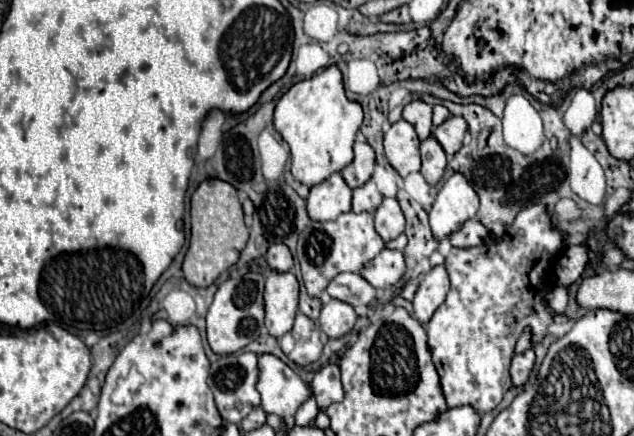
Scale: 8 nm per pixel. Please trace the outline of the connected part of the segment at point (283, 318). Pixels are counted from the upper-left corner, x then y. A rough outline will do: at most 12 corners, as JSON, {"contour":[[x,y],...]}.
{"contour":[[291,271],[265,281],[265,327],[281,337],[293,325],[299,281]]}

